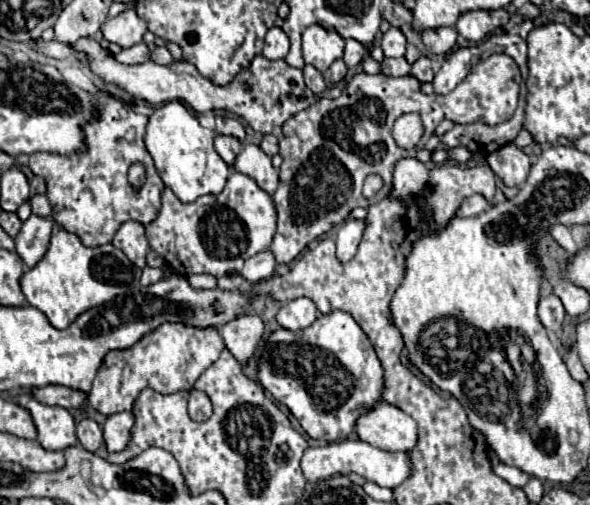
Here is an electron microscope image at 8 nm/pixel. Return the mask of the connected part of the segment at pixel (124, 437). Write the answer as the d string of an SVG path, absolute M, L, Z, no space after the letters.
M126 411L106 417L102 431L104 431L104 441L106 441L106 447L110 453L122 451L128 445L132 425L134 425L134 415L126 413Z

